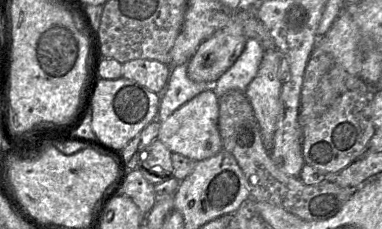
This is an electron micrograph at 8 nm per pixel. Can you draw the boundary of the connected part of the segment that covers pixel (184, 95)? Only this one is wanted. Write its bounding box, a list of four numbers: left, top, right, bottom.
[156,64,212,122]

